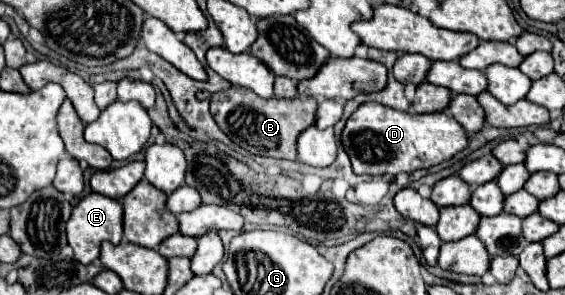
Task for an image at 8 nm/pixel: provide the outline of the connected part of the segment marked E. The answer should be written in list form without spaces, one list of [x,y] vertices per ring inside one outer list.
[[[92,192],[90,196],[82,198],[78,206],[72,210],[70,220],[66,222],[68,232],[68,244],[74,250],[74,258],[82,264],[90,264],[100,254],[100,244],[104,240],[112,244],[120,244],[122,240],[122,204],[118,200],[112,200],[104,194]]]

